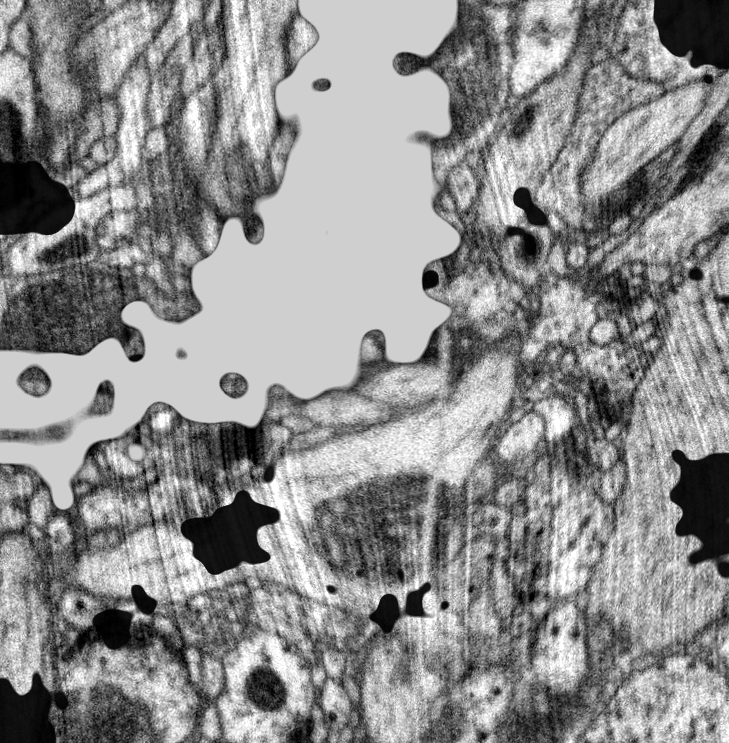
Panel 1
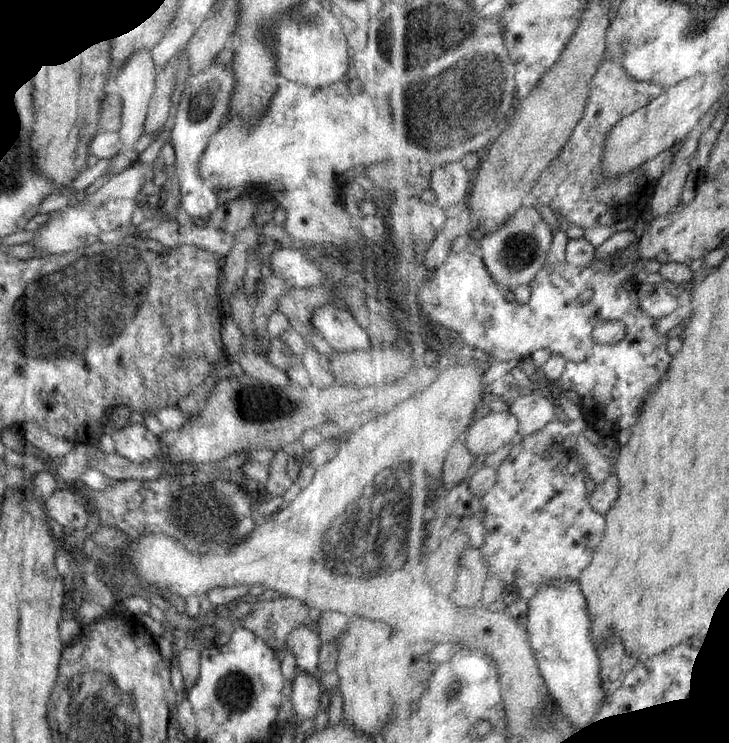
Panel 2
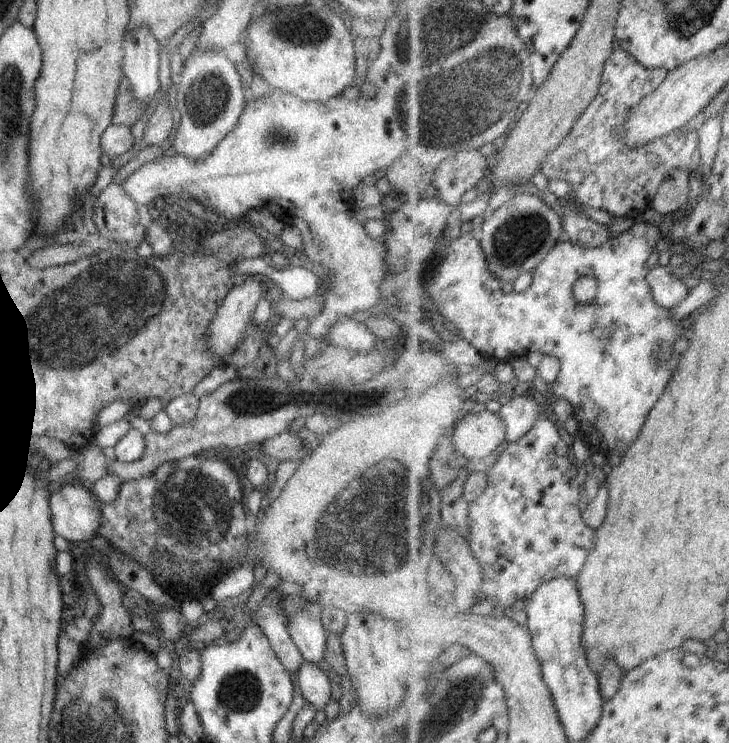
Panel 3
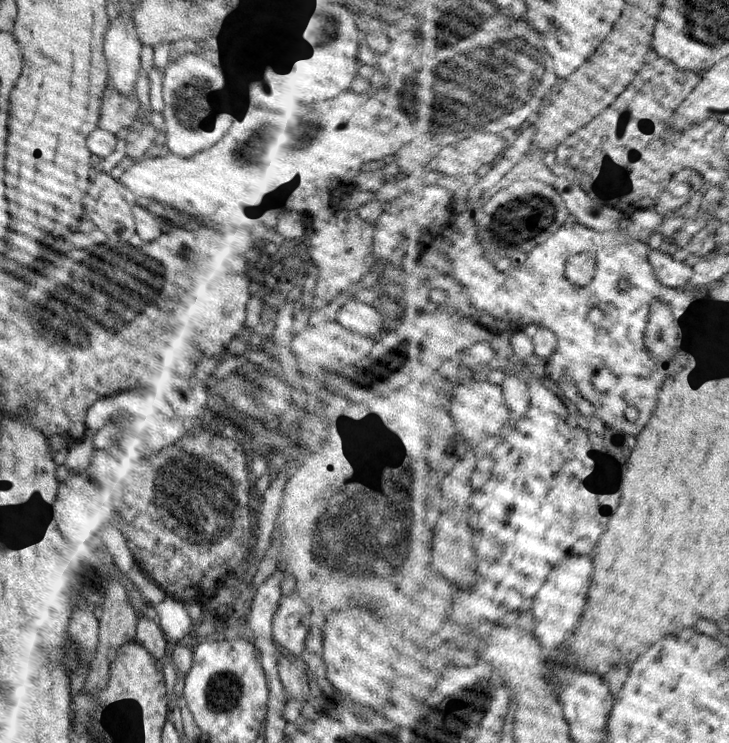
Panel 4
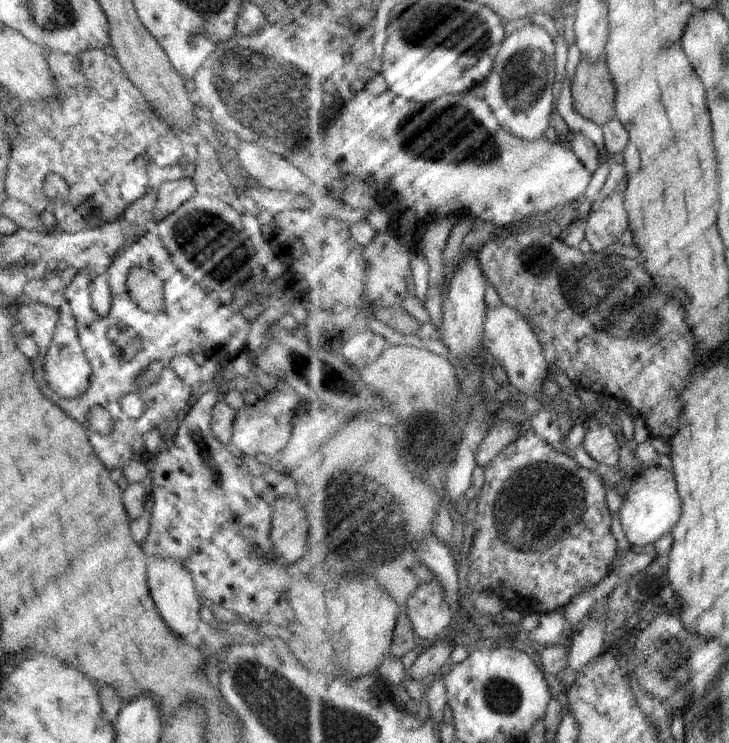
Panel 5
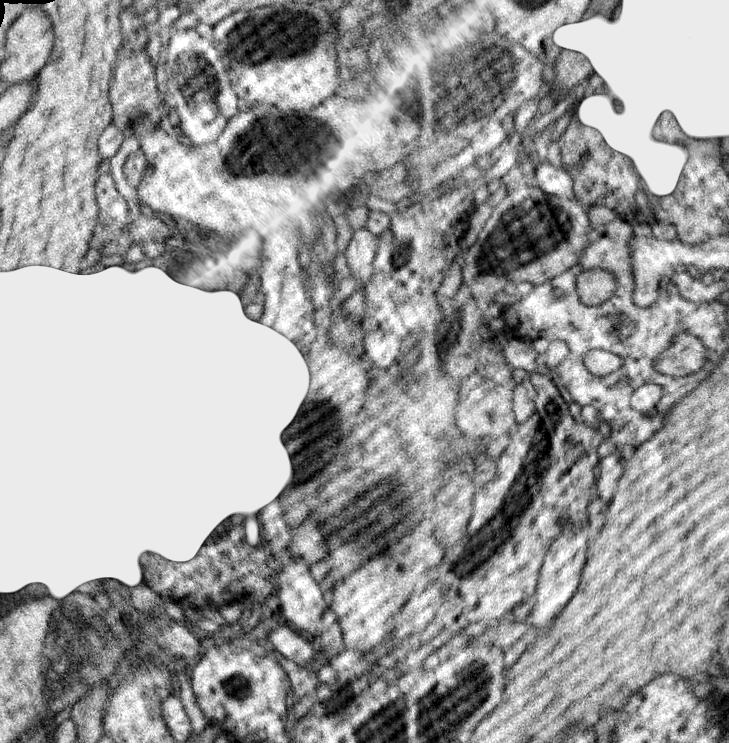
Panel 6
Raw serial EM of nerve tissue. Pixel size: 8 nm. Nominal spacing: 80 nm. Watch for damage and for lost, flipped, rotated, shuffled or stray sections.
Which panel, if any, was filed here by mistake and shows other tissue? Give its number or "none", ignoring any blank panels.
none

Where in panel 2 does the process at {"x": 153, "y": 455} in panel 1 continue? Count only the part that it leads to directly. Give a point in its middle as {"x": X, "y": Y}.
{"x": 136, "y": 443}

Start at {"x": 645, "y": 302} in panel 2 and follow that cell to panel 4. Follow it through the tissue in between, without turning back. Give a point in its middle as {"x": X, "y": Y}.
{"x": 674, "y": 275}

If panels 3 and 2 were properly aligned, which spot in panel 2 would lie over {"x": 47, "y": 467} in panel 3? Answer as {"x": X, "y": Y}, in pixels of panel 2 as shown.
{"x": 46, "y": 456}

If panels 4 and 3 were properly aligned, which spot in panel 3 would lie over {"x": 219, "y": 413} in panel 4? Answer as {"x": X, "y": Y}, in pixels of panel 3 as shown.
{"x": 214, "y": 427}

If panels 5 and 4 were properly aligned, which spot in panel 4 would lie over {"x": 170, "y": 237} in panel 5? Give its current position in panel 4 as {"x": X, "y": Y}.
{"x": 561, "y": 218}

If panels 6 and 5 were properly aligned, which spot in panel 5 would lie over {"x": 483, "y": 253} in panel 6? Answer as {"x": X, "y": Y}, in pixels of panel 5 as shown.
{"x": 255, "y": 267}

